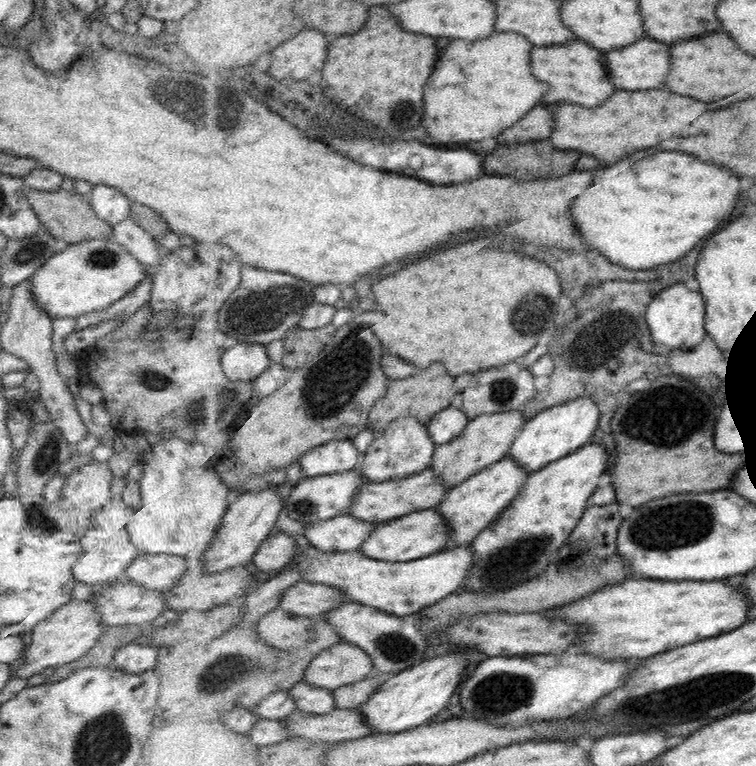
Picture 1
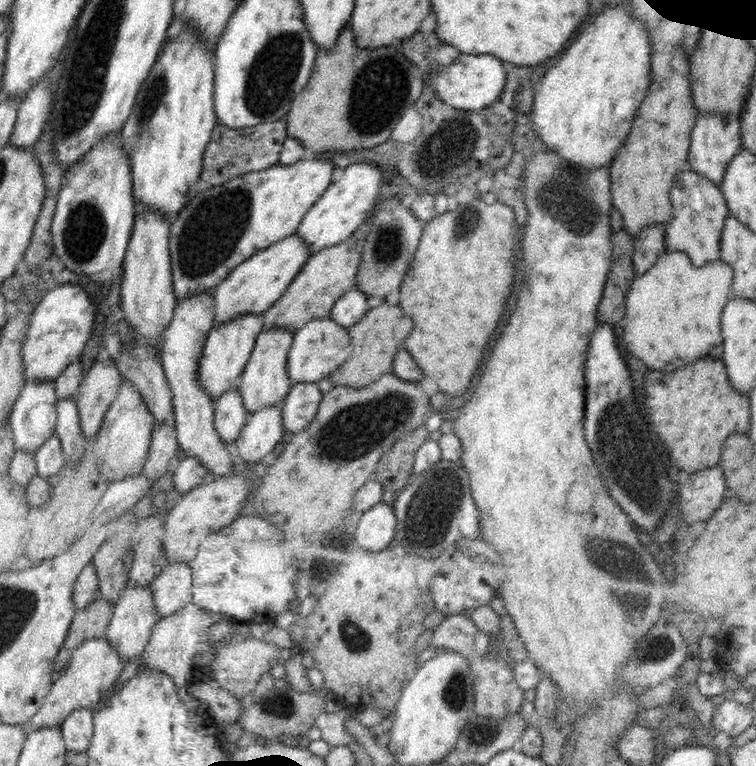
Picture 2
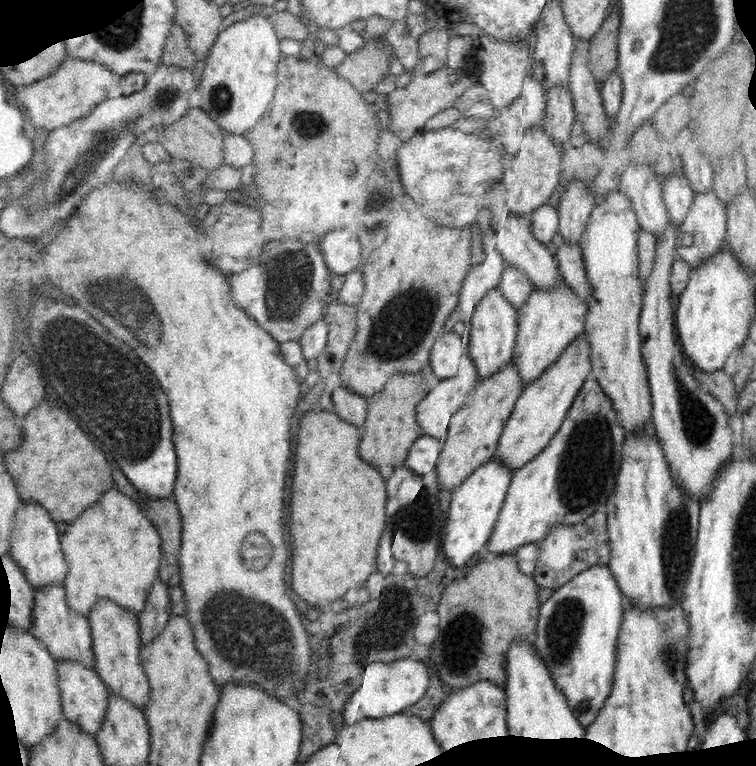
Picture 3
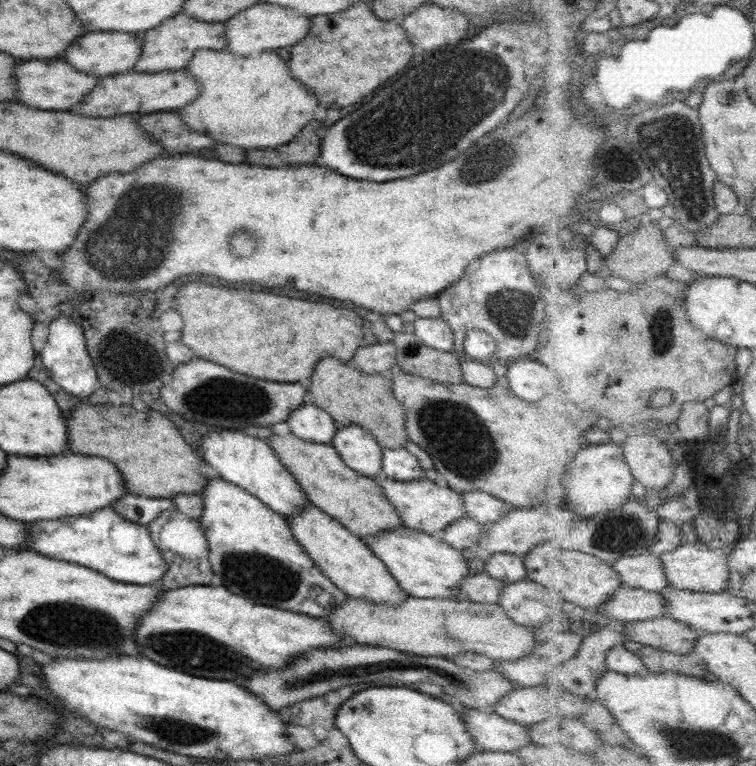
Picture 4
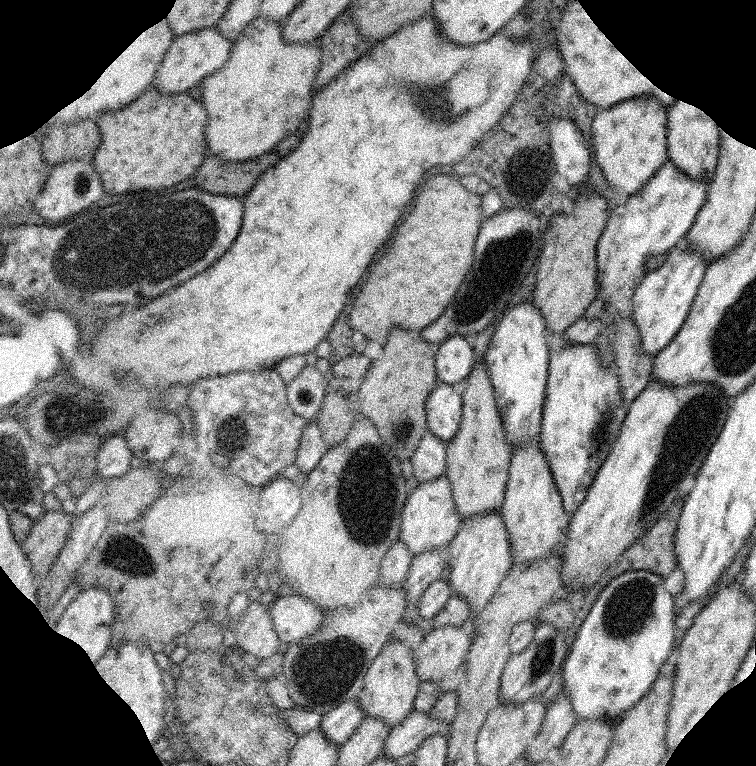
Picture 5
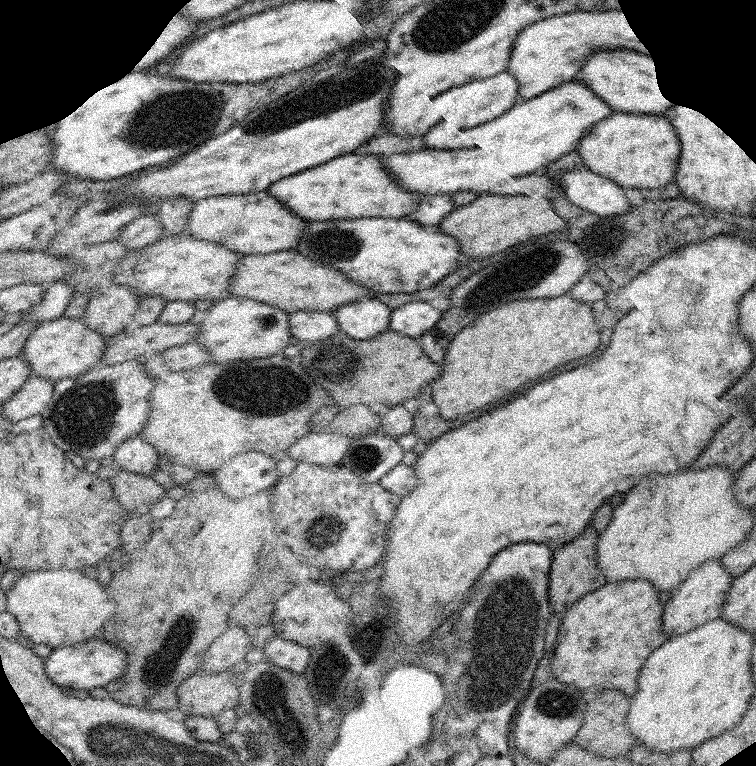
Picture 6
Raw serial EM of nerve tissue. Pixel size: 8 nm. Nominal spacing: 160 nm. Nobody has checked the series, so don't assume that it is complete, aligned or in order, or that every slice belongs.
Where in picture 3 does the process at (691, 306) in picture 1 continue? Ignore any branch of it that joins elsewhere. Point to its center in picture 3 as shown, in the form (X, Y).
(382, 689)

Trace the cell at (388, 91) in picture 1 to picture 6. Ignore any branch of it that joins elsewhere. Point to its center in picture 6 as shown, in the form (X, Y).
(607, 634)

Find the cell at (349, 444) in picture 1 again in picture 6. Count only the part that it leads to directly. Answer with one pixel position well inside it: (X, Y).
(310, 326)

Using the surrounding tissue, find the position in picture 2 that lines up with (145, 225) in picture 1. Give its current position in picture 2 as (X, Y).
(503, 638)

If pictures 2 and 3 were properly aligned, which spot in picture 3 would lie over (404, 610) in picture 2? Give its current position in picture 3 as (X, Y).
(289, 182)

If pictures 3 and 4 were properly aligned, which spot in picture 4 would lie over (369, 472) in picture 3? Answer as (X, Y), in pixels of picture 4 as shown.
(302, 365)

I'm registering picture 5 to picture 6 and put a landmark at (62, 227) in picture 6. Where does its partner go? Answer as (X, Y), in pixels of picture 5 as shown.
(504, 723)

